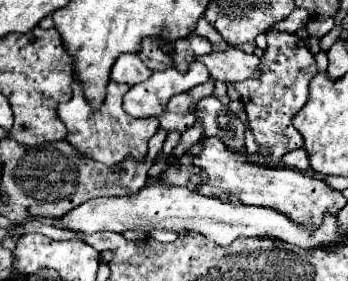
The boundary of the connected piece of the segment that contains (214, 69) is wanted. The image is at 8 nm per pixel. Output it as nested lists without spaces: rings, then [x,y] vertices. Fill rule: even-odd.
[[[230,47],[230,51],[212,51],[210,55],[198,57],[200,63],[206,65],[210,77],[214,81],[222,83],[238,83],[250,77],[258,77],[260,59],[256,55],[248,55],[244,51],[238,51],[236,47]]]

